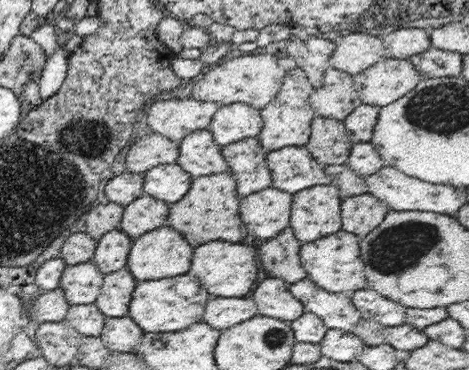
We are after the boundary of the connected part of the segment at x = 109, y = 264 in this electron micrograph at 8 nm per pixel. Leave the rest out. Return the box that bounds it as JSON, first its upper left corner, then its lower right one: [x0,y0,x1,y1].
[91,230,133,274]

